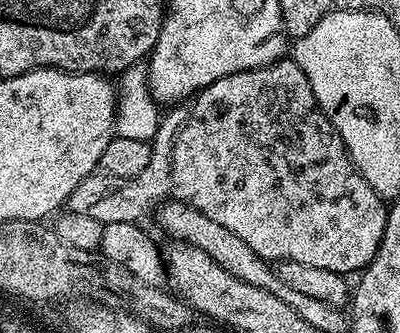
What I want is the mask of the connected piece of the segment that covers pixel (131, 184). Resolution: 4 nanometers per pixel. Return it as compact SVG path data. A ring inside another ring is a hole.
M177 103L167 110L162 117L162 131L151 138L152 154L146 171L137 177L125 177L113 183L100 175L93 175L82 179L78 187L68 197L66 205L69 212L87 215L99 222L139 222L140 217L149 213L169 198L172 191L172 152L178 131L186 123L189 106ZM164 129L164 133L163 133ZM112 184L112 185L111 185Z

